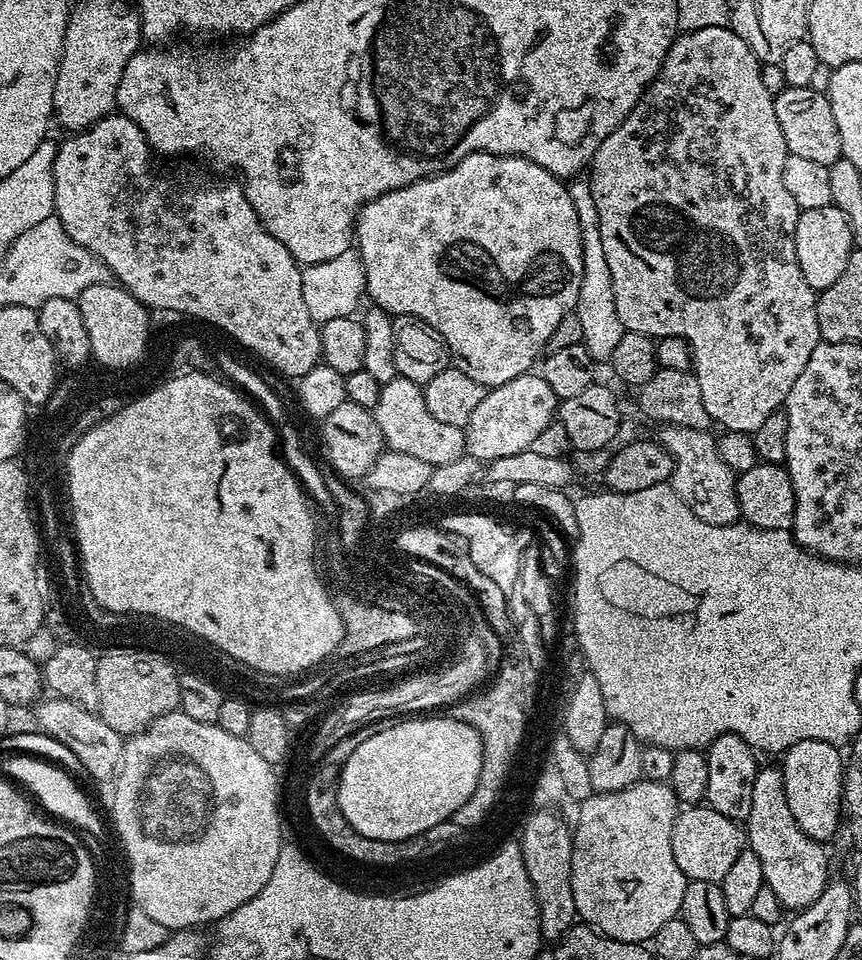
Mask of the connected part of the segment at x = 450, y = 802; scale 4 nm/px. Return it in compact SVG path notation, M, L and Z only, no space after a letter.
M424 714L419 718L400 718L397 719L394 726L390 727L390 730L379 731L378 734L371 735L366 742L363 742L350 754L348 761L340 771L340 781L337 786L338 806L341 808L341 813L345 816L346 822L352 824L354 830L366 835L367 838L369 836L374 838L375 836L406 836L415 825L425 824L434 817L452 812L453 806L459 803L460 799L470 791L470 782L474 782L475 777L480 773L483 761L480 734L474 730L474 726L470 726L466 722L455 721L454 718L445 714Z

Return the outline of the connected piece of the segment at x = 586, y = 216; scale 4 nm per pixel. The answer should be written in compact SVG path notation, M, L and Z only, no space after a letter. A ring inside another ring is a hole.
M573 179L568 184L568 193L570 202L574 202L574 210L578 210L578 222L582 230L582 286L578 290L578 302L574 311L582 322L582 343L590 350L593 361L607 361L614 346L618 346L618 342L624 337L626 329L614 306L614 286L610 266L606 266L606 250L602 250L598 206L594 206L592 185L587 179Z

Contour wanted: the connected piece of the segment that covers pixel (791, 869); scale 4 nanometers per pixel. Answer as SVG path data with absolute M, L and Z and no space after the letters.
M757 767L754 778L754 798L750 798L750 814L746 821L746 844L747 847L758 854L762 861L762 874L767 888L778 894L778 902L788 910L803 910L811 906L822 894L822 890L830 882L828 876L828 852L823 843L815 840L798 822L794 822L794 814L790 810L790 802L786 802L786 786L784 785L779 767Z

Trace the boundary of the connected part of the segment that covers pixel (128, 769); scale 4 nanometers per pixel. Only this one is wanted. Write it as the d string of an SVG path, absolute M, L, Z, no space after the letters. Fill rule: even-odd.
M179 710L167 712L165 716L159 716L156 720L153 720L152 723L142 729L142 731L132 733L131 736L125 739L124 748L127 751L127 755L120 761L120 766L117 768L114 777L114 786L117 789L116 818L119 821L120 832L123 832L125 840L127 840L128 851L131 852L132 856L132 867L135 869L136 899L140 900L140 904L151 913L151 916L154 916L156 920L161 920L161 925L165 930L200 928L201 926L205 926L204 924L209 924L209 926L215 925L223 916L228 916L234 910L238 910L238 906L250 902L250 898L254 898L254 894L258 894L258 890L262 890L262 886L266 886L266 882L270 882L270 874L274 874L274 862L278 862L278 854L280 853L282 843L282 836L280 836L280 796L276 793L278 782L272 777L272 773L269 772L266 767L266 758L261 758L260 755L254 751L254 746L248 744L245 737L226 734L226 730L222 730L216 723L207 724L206 722L198 722L195 718L190 718L186 713Z

